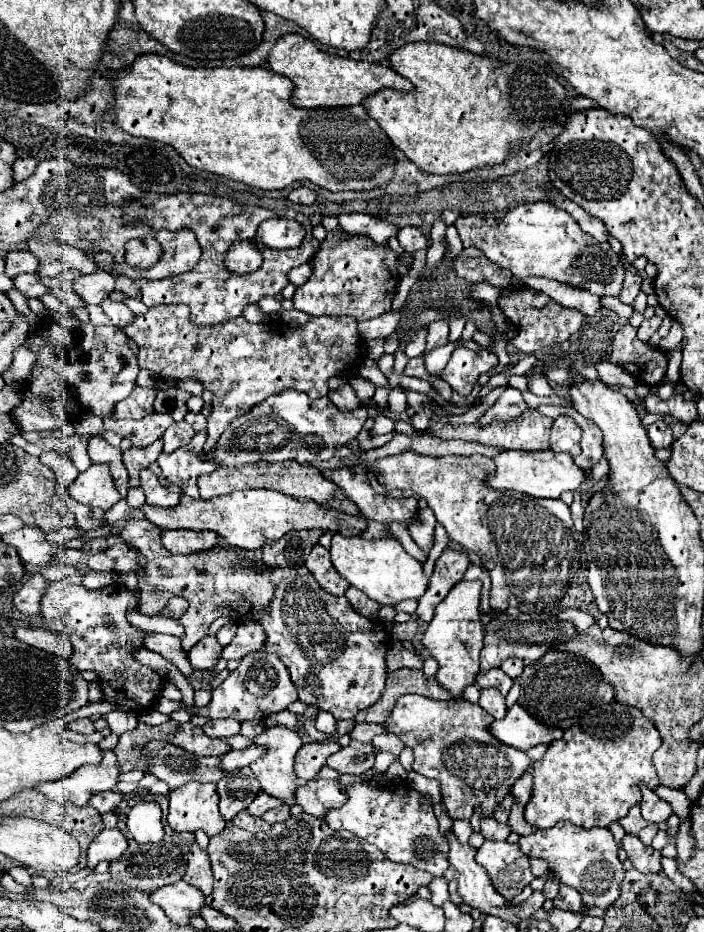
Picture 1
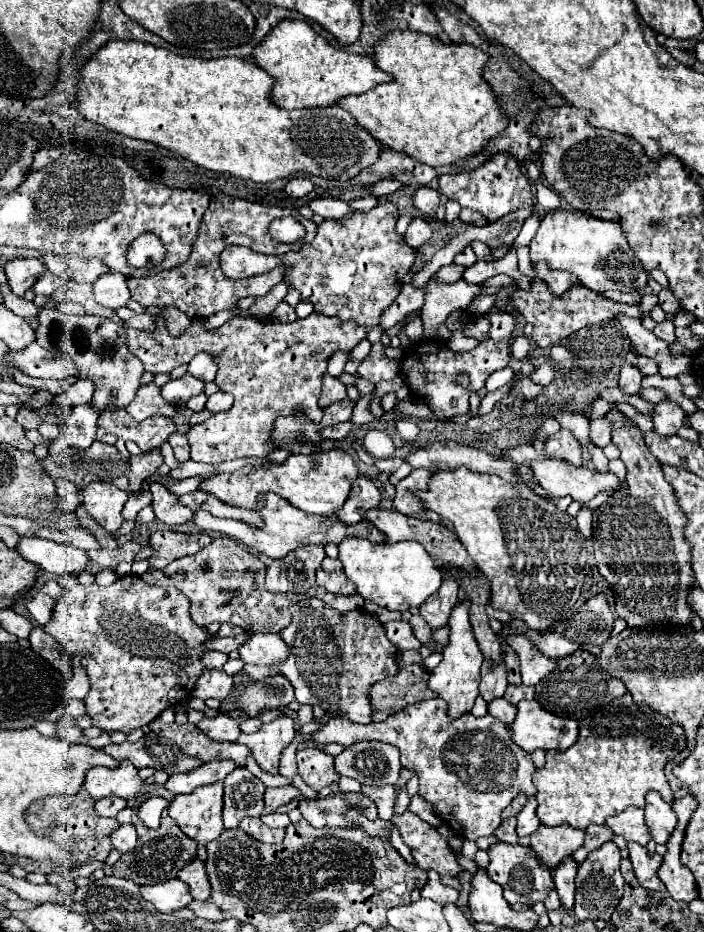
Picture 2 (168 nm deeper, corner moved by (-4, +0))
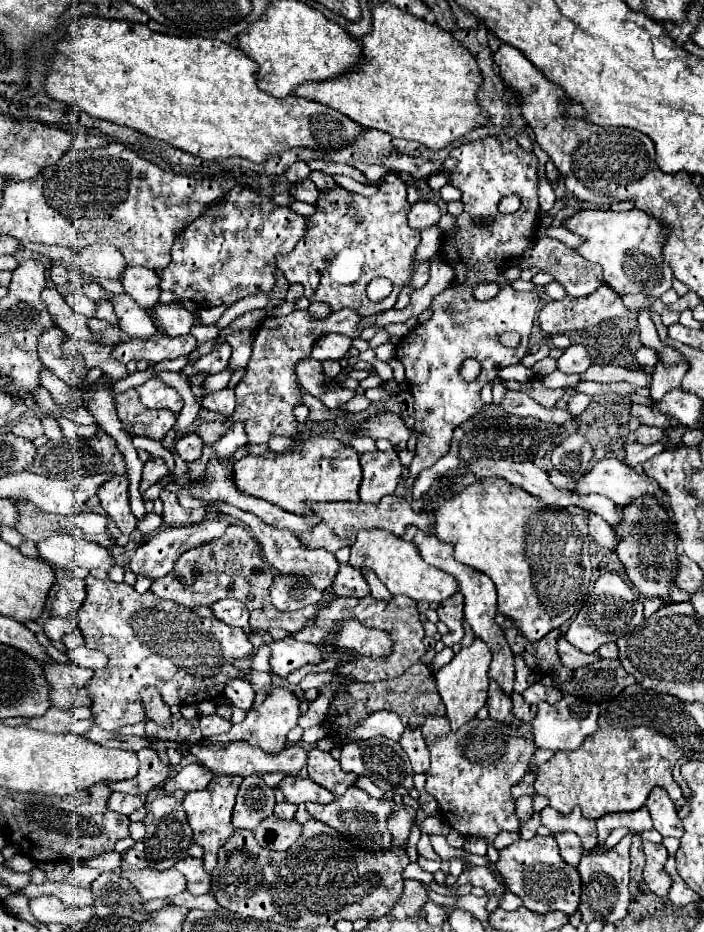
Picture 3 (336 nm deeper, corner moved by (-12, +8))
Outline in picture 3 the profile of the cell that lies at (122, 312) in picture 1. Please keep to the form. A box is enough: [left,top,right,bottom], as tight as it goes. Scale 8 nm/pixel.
[152,303,196,337]

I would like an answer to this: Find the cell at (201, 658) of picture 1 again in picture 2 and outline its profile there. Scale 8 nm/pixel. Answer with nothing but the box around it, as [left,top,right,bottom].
[192,669,234,699]

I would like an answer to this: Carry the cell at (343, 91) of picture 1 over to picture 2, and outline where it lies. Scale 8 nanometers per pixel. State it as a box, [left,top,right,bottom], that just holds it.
[252,19,392,109]

